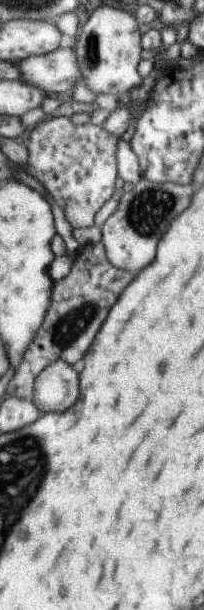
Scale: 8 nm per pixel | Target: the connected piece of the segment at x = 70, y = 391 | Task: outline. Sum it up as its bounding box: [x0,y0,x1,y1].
[33,359,79,414]

